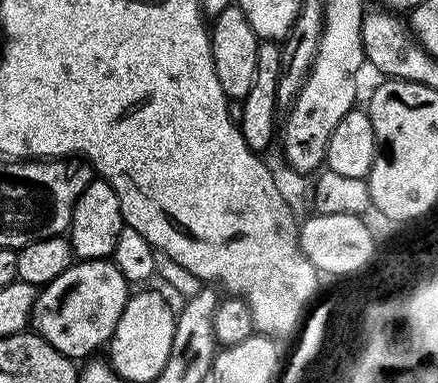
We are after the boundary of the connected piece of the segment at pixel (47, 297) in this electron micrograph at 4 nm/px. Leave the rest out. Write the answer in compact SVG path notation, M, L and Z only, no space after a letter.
M112 258L74 261L66 271L59 273L59 277L55 277L55 281L46 283L38 290L37 300L33 302L31 327L68 359L85 361L92 356L89 355L92 351L97 351L100 347L102 350L108 344L130 296L131 284L123 277Z

